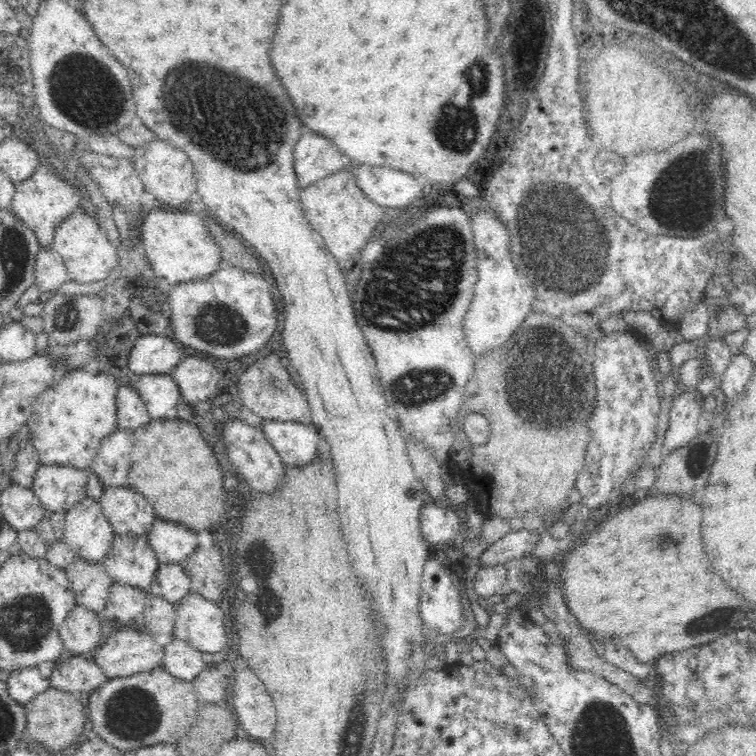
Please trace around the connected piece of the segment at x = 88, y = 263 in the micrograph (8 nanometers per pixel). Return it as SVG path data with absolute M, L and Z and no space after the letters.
M80 206L57 226L52 248L61 256L72 279L78 283L106 280L112 270L118 268L117 247L110 242L107 232L94 216L88 215Z

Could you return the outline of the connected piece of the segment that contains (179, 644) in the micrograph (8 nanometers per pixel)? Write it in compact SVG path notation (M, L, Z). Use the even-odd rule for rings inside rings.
M173 637L163 649L164 656L160 668L166 669L176 678L192 681L202 669L207 667L202 657L203 652L179 638Z

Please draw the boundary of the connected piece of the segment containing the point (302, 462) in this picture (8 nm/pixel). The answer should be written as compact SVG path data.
M259 419L258 425L285 467L309 466L317 460L322 439L313 424Z

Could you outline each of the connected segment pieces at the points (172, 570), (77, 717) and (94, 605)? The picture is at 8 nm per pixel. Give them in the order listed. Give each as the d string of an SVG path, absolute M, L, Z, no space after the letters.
M162 564L156 570L149 594L158 595L168 602L177 603L191 592L191 583L183 564Z
M55 687L47 688L44 692L39 692L25 705L27 725L25 726L26 738L38 740L46 748L54 750L64 750L64 748L74 748L77 738L82 734L84 728L84 704L78 695L60 690Z
M76 556L65 572L74 591L76 604L96 612L104 610L114 582L102 562L97 564Z

